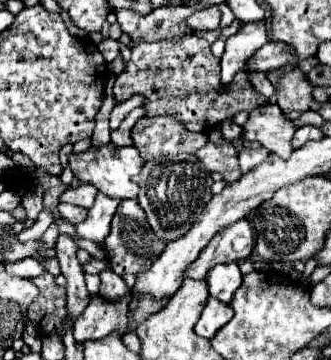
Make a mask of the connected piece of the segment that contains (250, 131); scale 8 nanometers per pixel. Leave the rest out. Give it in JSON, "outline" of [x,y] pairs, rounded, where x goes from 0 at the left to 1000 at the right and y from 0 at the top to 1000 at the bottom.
{"outline":[[[810,289],[792,306],[761,306],[749,339],[737,344],[737,383],[785,394],[822,428],[846,439],[876,439],[888,422],[882,378],[894,367],[888,333],[876,333],[840,294]]]}

